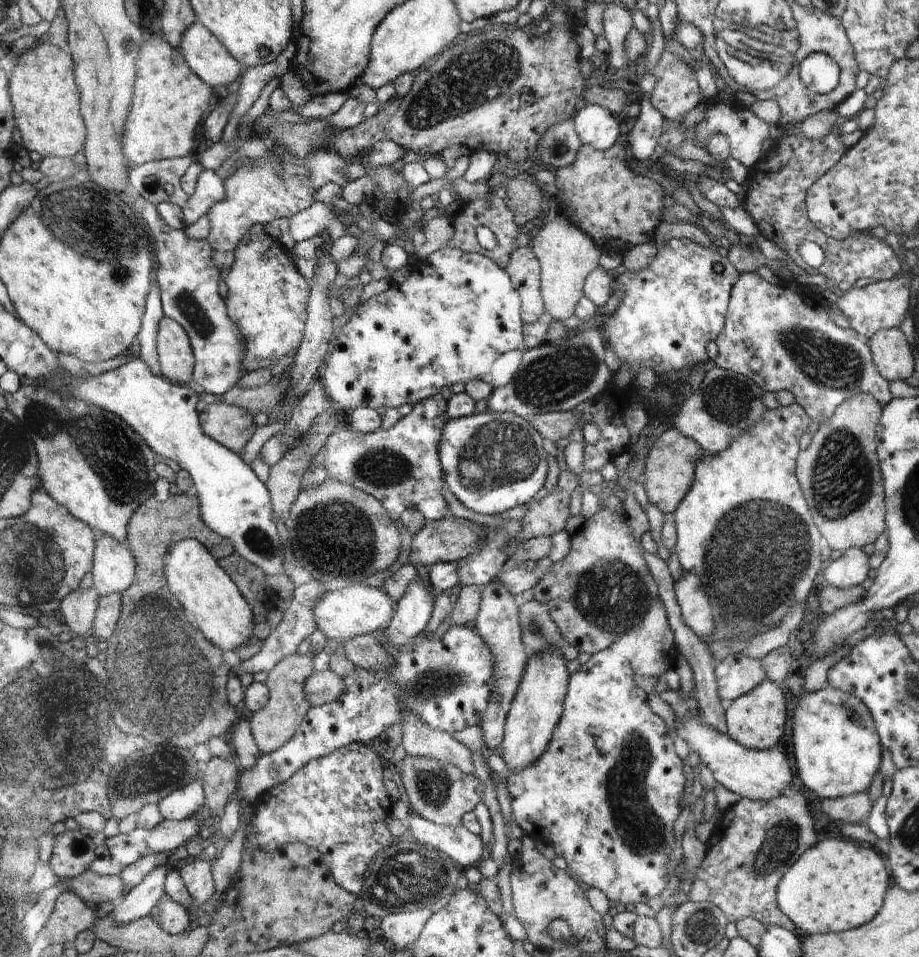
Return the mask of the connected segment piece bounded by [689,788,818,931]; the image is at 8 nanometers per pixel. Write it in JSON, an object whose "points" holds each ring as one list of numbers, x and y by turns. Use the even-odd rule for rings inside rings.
{"points":[[798,788,770,800,742,797,716,820,706,844,706,858,689,891,690,901,705,901,718,906,727,923,749,917,762,925,776,924,793,931,795,924,779,908,779,883,800,856,818,843,803,792]]}

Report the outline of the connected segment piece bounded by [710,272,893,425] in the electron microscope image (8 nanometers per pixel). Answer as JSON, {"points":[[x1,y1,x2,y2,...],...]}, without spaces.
{"points":[[757,272,740,274,735,290,731,294,726,325,715,340,718,356,710,364,742,374,754,380,767,392,777,393,787,390,794,396,795,404,802,406,812,421,818,422,819,425,834,414,838,404,862,392,870,394,880,406,884,407,893,397,890,393,889,382,874,368,868,343,864,344,849,326,840,328,836,326,830,320,827,308,806,304,802,294,796,292,799,285,797,279,790,280,790,284,786,286,778,286,778,284,770,284,762,280]]}

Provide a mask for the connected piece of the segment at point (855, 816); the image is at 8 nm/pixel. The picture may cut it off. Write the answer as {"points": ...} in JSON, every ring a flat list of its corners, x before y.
{"points":[[866,791,844,798,824,799,821,807,830,819,845,823,867,823,873,804,870,804]]}

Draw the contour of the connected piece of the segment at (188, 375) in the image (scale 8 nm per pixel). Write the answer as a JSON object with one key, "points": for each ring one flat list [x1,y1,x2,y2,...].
{"points":[[163,317,156,338,160,372,168,381,188,384,192,380,194,356,187,332,176,320]]}

